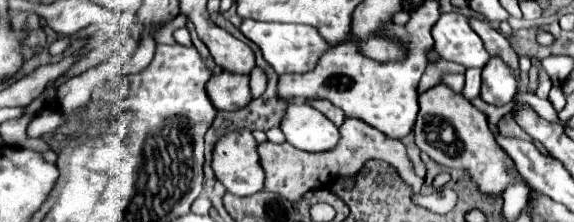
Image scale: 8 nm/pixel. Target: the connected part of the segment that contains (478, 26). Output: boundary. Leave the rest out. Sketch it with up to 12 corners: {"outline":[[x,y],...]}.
{"outline":[[468,16],[490,56],[518,70],[510,42],[482,18]]}

